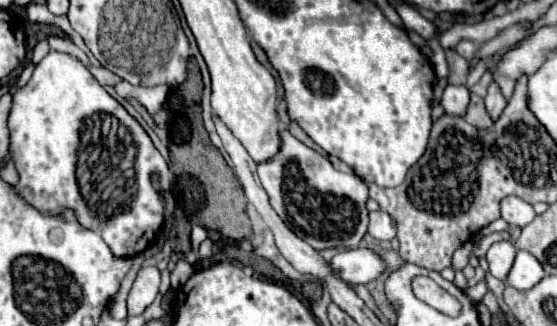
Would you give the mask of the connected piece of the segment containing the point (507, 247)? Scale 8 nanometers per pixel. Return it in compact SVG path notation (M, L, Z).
M510 241L494 243L488 249L488 253L486 253L486 259L488 259L488 265L490 265L490 273L496 279L504 281L506 275L510 273L512 263L514 263L514 255L516 255L516 247Z

